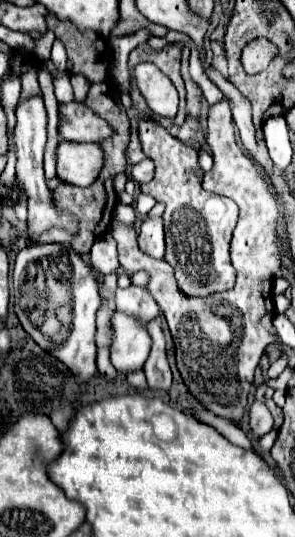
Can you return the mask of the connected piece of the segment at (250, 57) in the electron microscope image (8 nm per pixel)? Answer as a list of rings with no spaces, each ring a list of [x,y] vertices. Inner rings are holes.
[[[264,37],[249,42],[242,51],[241,62],[249,75],[259,73],[278,54],[276,46]]]

